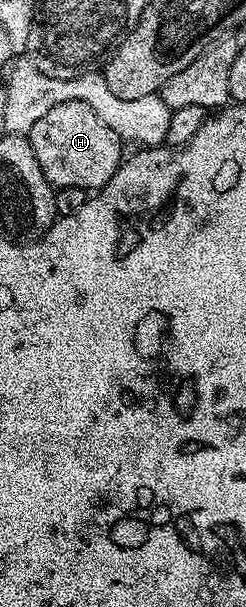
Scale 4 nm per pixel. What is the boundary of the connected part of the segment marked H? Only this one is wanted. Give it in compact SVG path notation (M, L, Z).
M87 102L56 104L33 124L28 137L44 176L55 188L63 186L97 192L124 161L122 139L112 132L109 121Z

